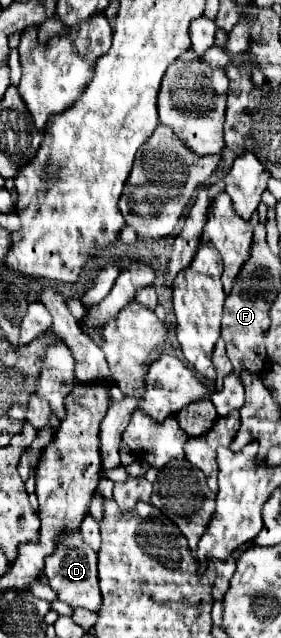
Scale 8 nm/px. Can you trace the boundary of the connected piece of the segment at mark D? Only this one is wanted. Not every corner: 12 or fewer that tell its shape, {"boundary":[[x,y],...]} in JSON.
{"boundary":[[79,530],[59,538],[45,576],[71,608],[101,608],[97,554]]}

